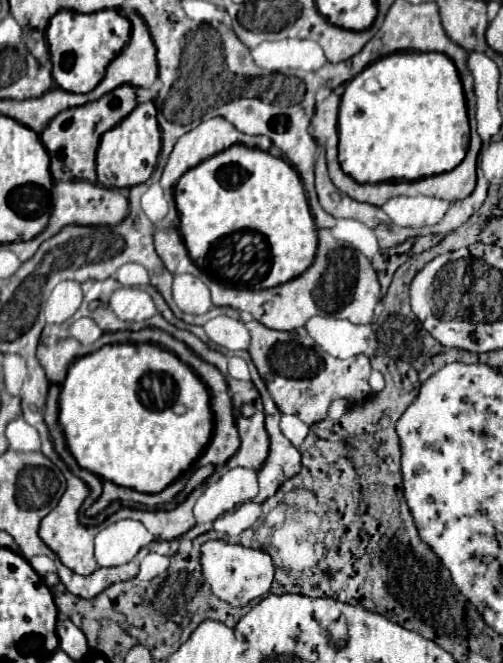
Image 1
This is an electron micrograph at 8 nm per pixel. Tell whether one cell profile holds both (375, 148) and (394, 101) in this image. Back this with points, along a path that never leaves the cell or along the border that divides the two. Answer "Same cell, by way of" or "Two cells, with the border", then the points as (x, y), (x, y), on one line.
Same cell, by way of (392, 134)

